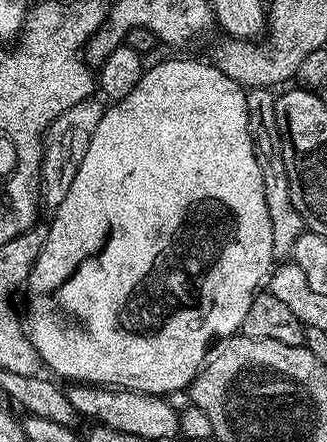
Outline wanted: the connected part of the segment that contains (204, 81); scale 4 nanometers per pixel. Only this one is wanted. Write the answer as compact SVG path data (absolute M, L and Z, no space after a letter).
M165 59L154 67L150 66L139 85L135 85L127 97L116 100L106 110L99 125L95 125L91 145L87 145L87 153L83 156L83 165L79 165L79 173L75 173L75 182L67 197L63 197L61 204L52 212L53 224L48 224L45 244L33 262L29 281L23 288L25 332L29 334L31 345L35 345L42 364L50 367L58 380L70 379L68 382L73 385L88 383L95 387L173 397L176 391L184 392L193 382L205 366L214 344L240 332L243 317L247 317L254 295L262 290L275 263L271 217L267 217L263 173L259 173L259 161L255 161L253 152L245 92L246 88L231 81L231 77L213 66L212 62Z

